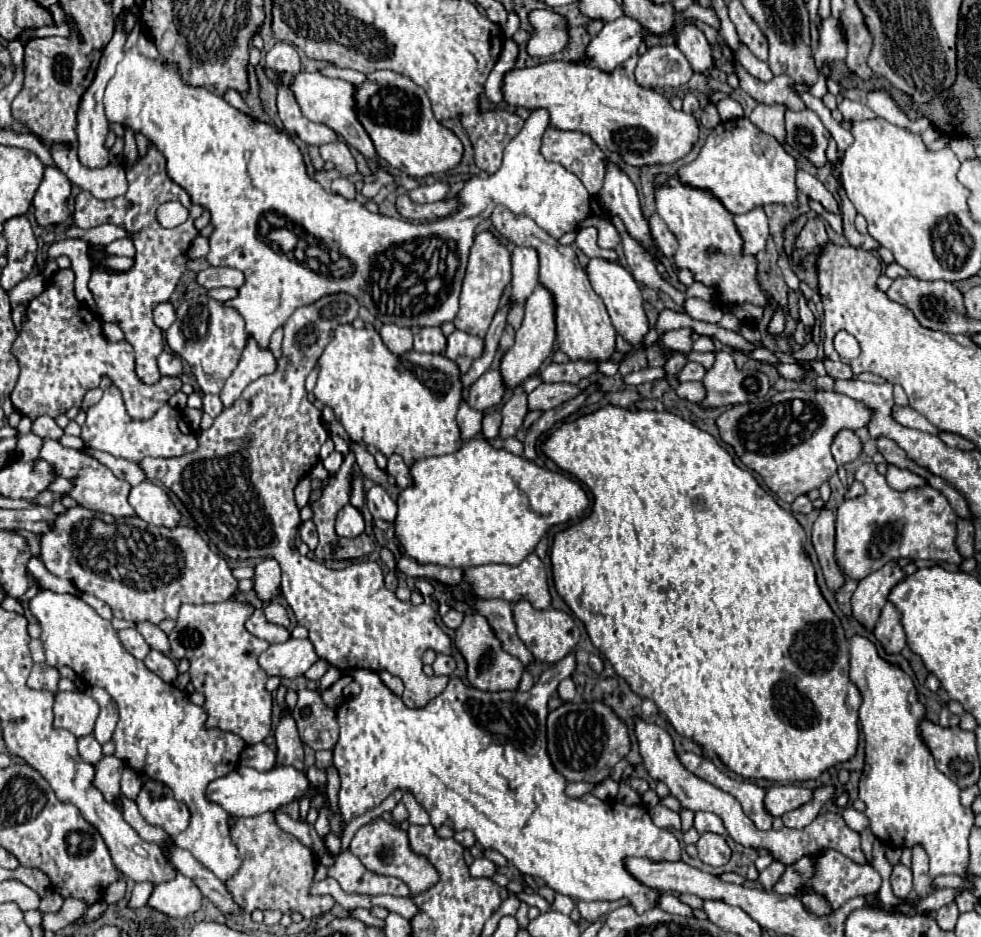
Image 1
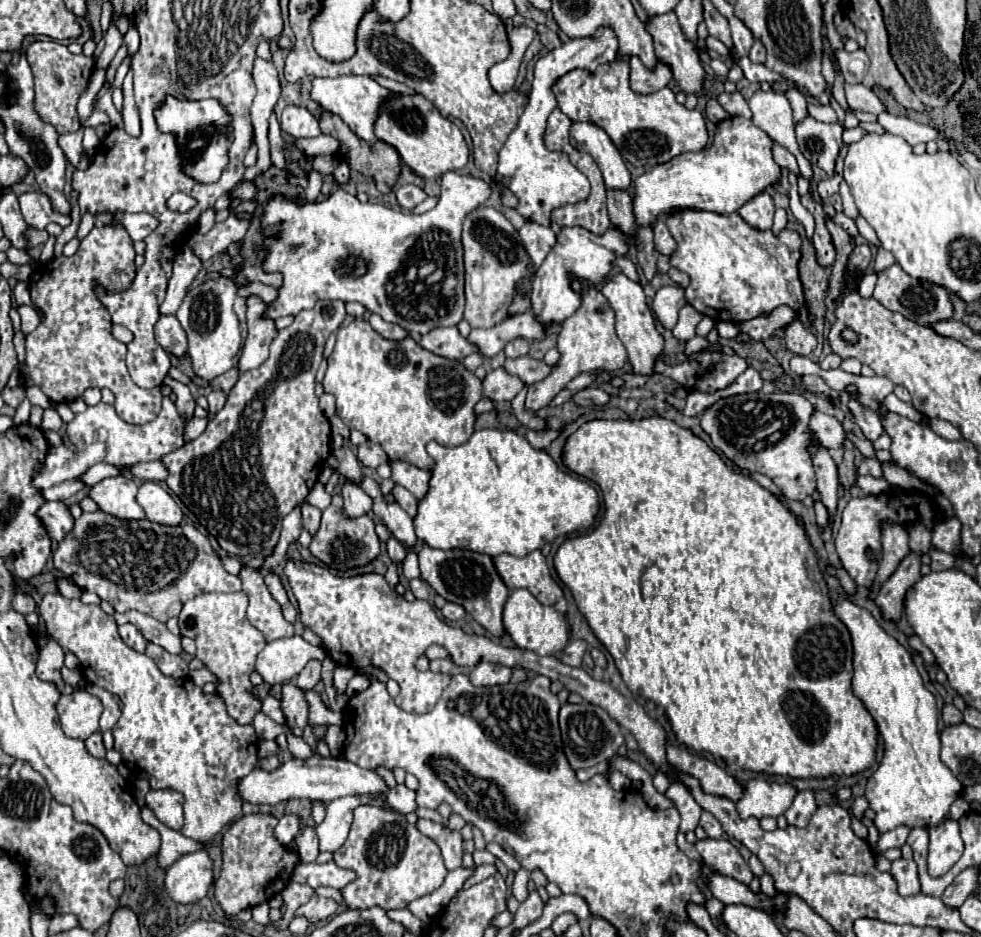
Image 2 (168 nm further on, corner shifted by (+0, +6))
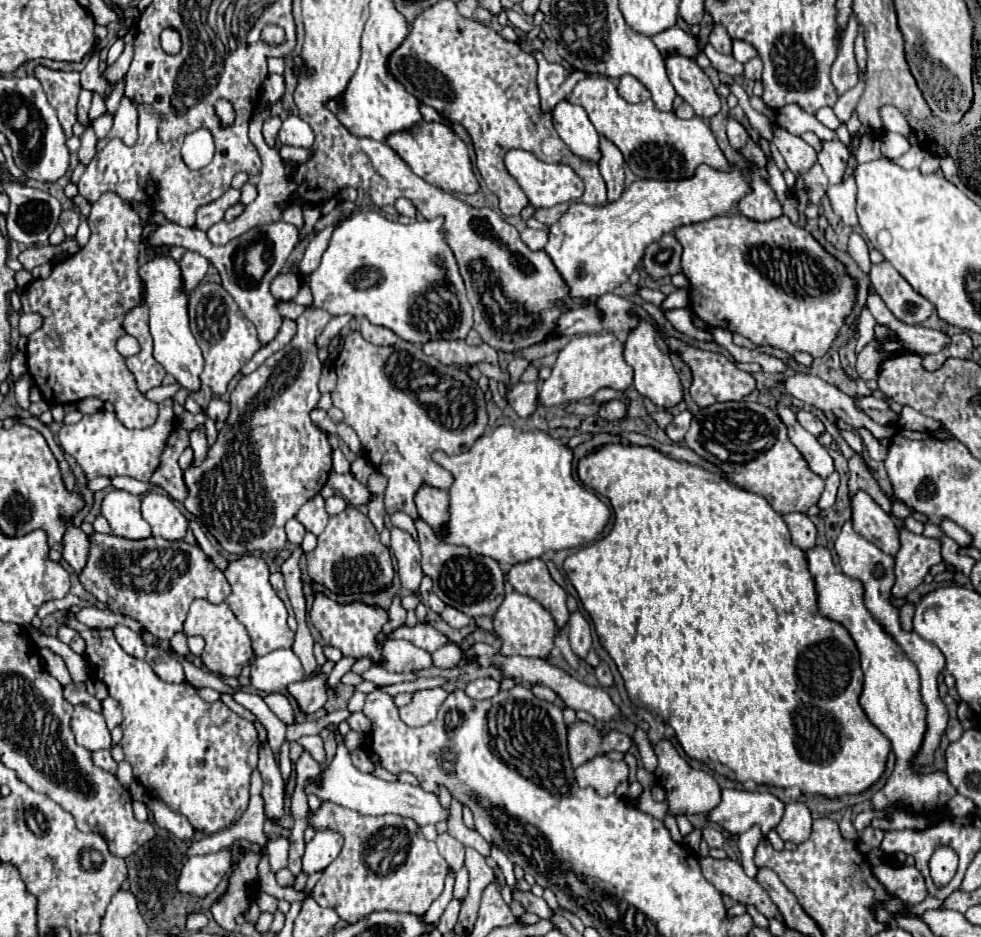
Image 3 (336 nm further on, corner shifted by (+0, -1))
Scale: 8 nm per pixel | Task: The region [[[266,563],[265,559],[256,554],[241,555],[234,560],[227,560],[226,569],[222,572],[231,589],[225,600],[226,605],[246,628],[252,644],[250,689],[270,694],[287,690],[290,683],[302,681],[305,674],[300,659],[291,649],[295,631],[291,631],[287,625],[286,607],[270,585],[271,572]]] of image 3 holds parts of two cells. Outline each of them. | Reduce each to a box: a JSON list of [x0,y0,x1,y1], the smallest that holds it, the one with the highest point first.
[[222,554,295,658],[250,649,302,694]]

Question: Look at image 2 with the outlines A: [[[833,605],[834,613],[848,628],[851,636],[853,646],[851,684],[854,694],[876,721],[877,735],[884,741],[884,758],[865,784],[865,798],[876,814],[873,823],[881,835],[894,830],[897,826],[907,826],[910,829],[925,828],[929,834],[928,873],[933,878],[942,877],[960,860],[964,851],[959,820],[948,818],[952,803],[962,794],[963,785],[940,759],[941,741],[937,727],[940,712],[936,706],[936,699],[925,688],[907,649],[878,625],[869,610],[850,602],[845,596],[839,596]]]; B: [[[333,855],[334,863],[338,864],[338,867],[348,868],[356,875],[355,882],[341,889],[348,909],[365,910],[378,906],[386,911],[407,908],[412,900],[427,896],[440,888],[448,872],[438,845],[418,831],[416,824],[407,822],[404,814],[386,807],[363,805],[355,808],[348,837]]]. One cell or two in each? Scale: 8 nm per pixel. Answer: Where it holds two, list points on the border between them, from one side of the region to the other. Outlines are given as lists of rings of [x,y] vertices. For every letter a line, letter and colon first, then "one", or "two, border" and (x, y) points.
A: one
B: one

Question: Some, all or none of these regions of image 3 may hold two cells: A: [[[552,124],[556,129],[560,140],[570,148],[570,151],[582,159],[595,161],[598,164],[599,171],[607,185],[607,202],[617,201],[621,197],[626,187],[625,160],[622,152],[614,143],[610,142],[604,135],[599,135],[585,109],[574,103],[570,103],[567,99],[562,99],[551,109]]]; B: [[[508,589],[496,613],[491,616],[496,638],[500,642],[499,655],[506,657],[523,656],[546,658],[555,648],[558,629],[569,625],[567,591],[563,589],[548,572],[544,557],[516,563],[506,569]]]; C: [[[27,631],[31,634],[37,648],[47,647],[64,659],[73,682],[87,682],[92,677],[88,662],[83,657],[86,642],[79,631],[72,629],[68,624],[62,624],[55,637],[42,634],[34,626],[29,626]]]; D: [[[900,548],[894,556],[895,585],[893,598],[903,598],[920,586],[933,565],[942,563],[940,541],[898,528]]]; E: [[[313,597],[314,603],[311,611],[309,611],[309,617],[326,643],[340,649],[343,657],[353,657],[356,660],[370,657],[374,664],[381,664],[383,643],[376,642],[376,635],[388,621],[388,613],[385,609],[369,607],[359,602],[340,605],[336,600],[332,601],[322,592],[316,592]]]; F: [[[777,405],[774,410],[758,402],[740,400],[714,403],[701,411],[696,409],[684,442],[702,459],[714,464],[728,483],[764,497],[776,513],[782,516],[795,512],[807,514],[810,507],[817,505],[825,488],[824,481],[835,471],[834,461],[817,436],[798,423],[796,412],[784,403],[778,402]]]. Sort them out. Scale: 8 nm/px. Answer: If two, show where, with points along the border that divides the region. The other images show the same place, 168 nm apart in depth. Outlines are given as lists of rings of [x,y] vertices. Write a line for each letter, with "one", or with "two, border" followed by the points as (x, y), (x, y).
A: two, border (599, 135), (599, 157), (597, 162)
B: two, border (509, 588), (527, 594), (536, 600), (549, 613), (557, 629)
C: two, border (56, 637), (69, 646), (82, 654)
D: one
E: one
F: two, border (775, 410), (777, 416), (785, 425), (790, 442), (803, 456), (809, 468), (824, 480)

